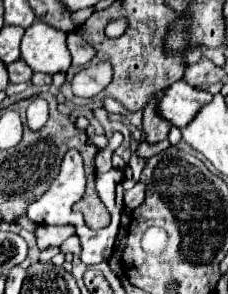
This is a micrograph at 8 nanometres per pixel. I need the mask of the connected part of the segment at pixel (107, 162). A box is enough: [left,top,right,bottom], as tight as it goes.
[94,132,122,172]

